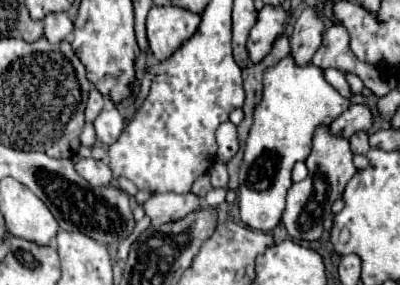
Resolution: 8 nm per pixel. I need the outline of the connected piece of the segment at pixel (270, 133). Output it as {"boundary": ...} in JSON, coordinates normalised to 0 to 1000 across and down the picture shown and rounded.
{"boundary":[[[723,193],[663,242],[653,354],[633,382],[633,439],[613,495],[613,551],[598,600],[593,698],[613,789],[648,811],[683,811],[713,733],[733,579],[773,551],[793,446],[803,446],[803,432],[828,432],[873,368],[878,354],[853,340],[788,228],[743,235]]]}

